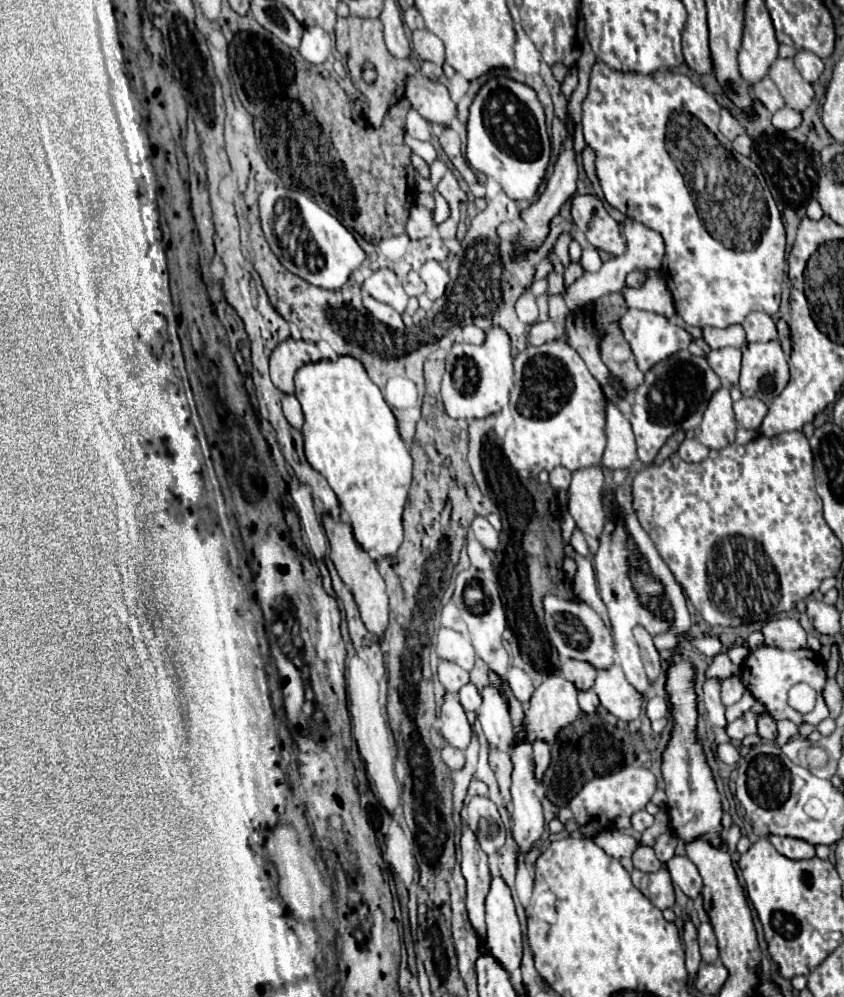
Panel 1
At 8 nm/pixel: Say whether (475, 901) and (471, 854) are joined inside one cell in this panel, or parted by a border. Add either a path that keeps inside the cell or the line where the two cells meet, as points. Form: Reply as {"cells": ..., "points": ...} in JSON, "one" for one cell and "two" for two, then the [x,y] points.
{"cells":"one","points":[[472,878]]}

